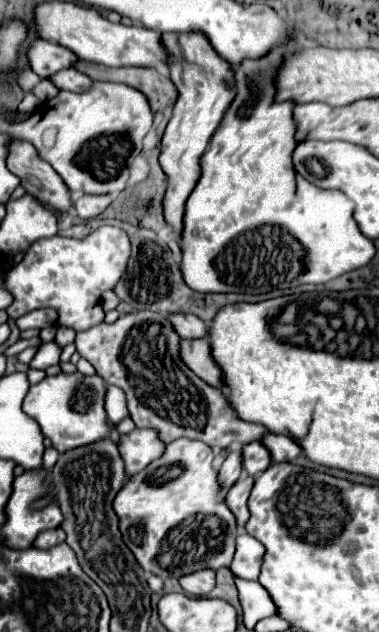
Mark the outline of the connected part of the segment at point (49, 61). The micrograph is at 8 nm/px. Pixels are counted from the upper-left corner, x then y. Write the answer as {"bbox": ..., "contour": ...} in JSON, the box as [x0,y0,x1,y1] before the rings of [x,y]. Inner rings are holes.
{"bbox":[28,40,78,78],"contour":[[[46,40],[32,42],[28,50],[28,60],[30,60],[30,68],[40,78],[50,78],[56,72],[70,68],[72,62],[78,62],[76,54],[70,54],[68,48],[60,44],[50,44]]]}

